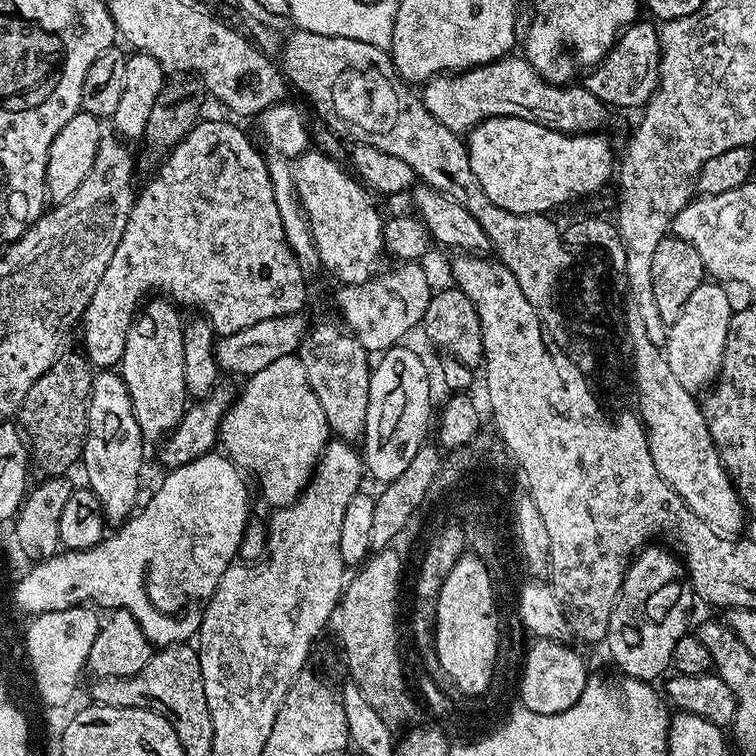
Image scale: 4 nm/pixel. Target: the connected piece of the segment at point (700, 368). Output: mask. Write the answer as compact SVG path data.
M720 282L700 284L698 290L694 290L694 294L686 298L686 306L682 306L678 322L667 325L662 351L666 362L670 362L670 370L674 370L674 378L678 378L678 382L687 392L699 393L699 388L707 389L719 377L734 311L727 290L729 291Z

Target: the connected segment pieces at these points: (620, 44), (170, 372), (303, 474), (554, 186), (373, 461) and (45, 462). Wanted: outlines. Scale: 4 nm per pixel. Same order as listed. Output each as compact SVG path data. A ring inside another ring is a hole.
M629 24L616 37L615 46L585 75L588 77L582 80L582 87L590 90L590 94L594 94L594 98L598 98L609 109L643 109L660 85L660 33L657 25L652 24Z
M167 298L145 299L126 334L126 350L118 365L126 390L130 390L134 416L148 442L163 441L176 429L190 404L182 366L185 321L180 320L179 311L181 309Z
M299 355L278 358L278 362L270 362L266 370L258 370L258 374L247 377L243 381L244 389L238 392L228 407L228 413L220 423L219 443L224 444L223 451L237 468L250 474L260 483L260 492L264 500L272 504L273 509L284 508L293 504L300 493L308 485L312 473L320 462L320 456L328 446L330 433L326 414L318 402L314 390L310 390L310 382L306 378L306 369L302 367Z
M495 116L489 120L484 119L467 133L466 143L470 154L470 170L474 170L486 198L490 198L494 206L502 206L502 210L510 210L514 214L551 213L551 208L559 204L568 204L579 196L594 195L614 176L612 148L600 134L551 132L541 124L529 124L522 118Z
M397 346L394 348L389 348L387 352L383 353L379 357L380 360L375 361L374 367L372 368L372 377L370 378L370 402L368 403L368 409L366 410L366 426L364 427L364 434L362 437L362 459L364 461L364 467L366 469L367 475L372 476L376 480L380 480L381 485L389 484L394 478L398 478L398 474L402 474L402 470L406 470L406 466L410 466L410 462L414 459L414 454L418 454L420 447L426 443L426 437L424 436L428 432L428 419L433 419L434 408L432 412L432 384L428 381L428 368L424 365L424 360L415 352L412 348L404 348L405 346Z
M61 351L56 361L30 386L18 413L18 424L30 449L30 460L41 477L63 476L81 463L88 433L88 411L94 365L83 351Z

